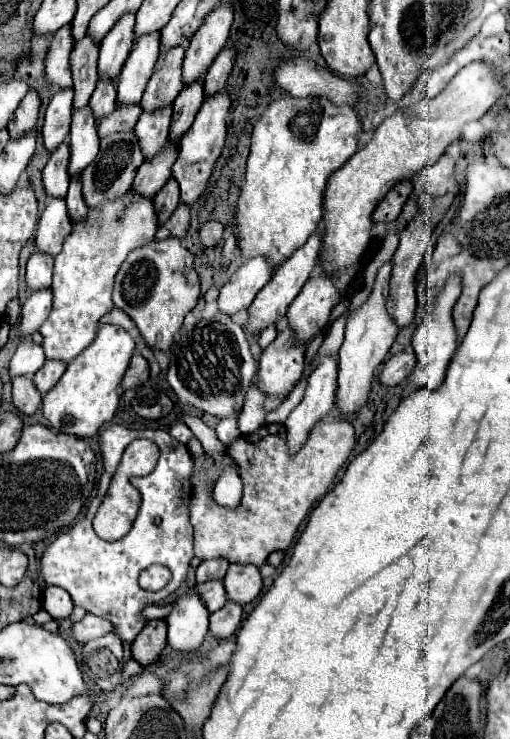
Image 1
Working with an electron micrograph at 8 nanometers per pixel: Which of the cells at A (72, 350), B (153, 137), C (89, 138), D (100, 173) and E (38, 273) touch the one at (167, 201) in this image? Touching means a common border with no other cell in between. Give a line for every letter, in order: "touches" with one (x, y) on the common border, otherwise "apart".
A: touches (155, 211)
B: apart
C: apart
D: apart
E: apart

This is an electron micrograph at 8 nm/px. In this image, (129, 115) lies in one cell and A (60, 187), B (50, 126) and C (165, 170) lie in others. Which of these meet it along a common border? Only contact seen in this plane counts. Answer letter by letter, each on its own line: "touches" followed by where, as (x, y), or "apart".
A: apart
B: apart
C: apart

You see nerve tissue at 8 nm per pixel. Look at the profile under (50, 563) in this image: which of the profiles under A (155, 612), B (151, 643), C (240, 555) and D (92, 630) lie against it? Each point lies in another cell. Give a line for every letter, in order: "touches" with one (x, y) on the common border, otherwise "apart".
A: touches (143, 608)
B: touches (139, 632)
C: touches (188, 506)
D: touches (104, 618)

